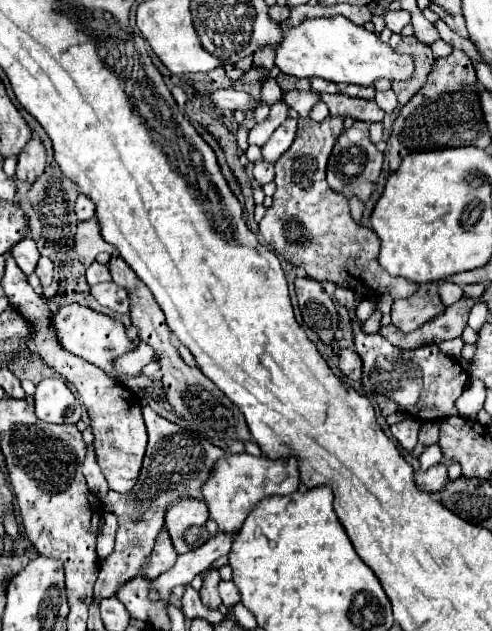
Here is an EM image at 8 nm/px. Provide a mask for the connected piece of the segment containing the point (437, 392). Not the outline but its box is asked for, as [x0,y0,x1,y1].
[352,323,468,421]

